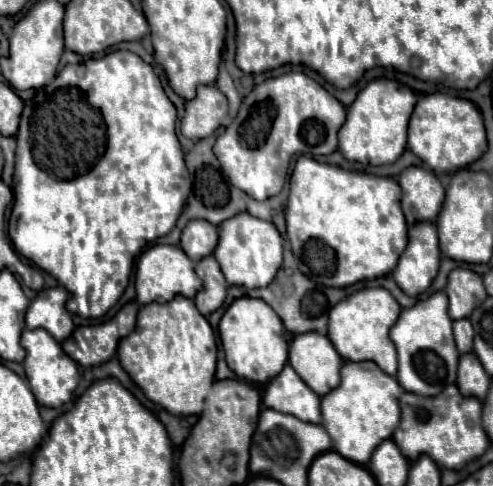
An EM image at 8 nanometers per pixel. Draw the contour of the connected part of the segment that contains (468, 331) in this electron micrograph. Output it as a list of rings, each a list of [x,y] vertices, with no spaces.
[[[464,318],[464,320],[453,321],[453,336],[460,354],[468,354],[472,352],[472,338],[474,338],[474,330],[472,324]]]

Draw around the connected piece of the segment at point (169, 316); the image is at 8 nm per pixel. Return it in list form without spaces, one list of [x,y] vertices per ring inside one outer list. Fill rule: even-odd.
[[[176,296],[170,302],[146,304],[138,312],[136,330],[118,346],[118,358],[130,380],[146,398],[170,414],[200,414],[204,398],[214,382],[216,340],[208,320],[196,310],[194,302]]]

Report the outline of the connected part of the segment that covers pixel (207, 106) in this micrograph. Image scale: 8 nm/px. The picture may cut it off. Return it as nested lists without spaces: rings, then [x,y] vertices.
[[[200,86],[194,100],[186,102],[182,134],[190,140],[208,138],[228,114],[226,96],[216,86]]]

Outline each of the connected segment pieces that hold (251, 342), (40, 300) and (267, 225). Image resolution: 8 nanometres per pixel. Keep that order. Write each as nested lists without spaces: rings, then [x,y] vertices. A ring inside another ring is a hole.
[[[238,298],[234,300],[220,320],[220,340],[226,354],[226,362],[240,380],[256,386],[266,386],[288,362],[288,340],[284,324],[278,314],[258,298]]]
[[[62,286],[42,290],[26,312],[26,328],[44,328],[52,334],[52,338],[56,338],[56,342],[66,340],[74,330],[72,316],[66,310],[66,300],[68,290]]]
[[[238,214],[228,222],[218,226],[220,242],[214,250],[214,258],[220,262],[222,274],[228,286],[244,286],[244,288],[264,288],[268,286],[278,268],[282,266],[282,238],[272,222],[252,218],[250,214]]]

